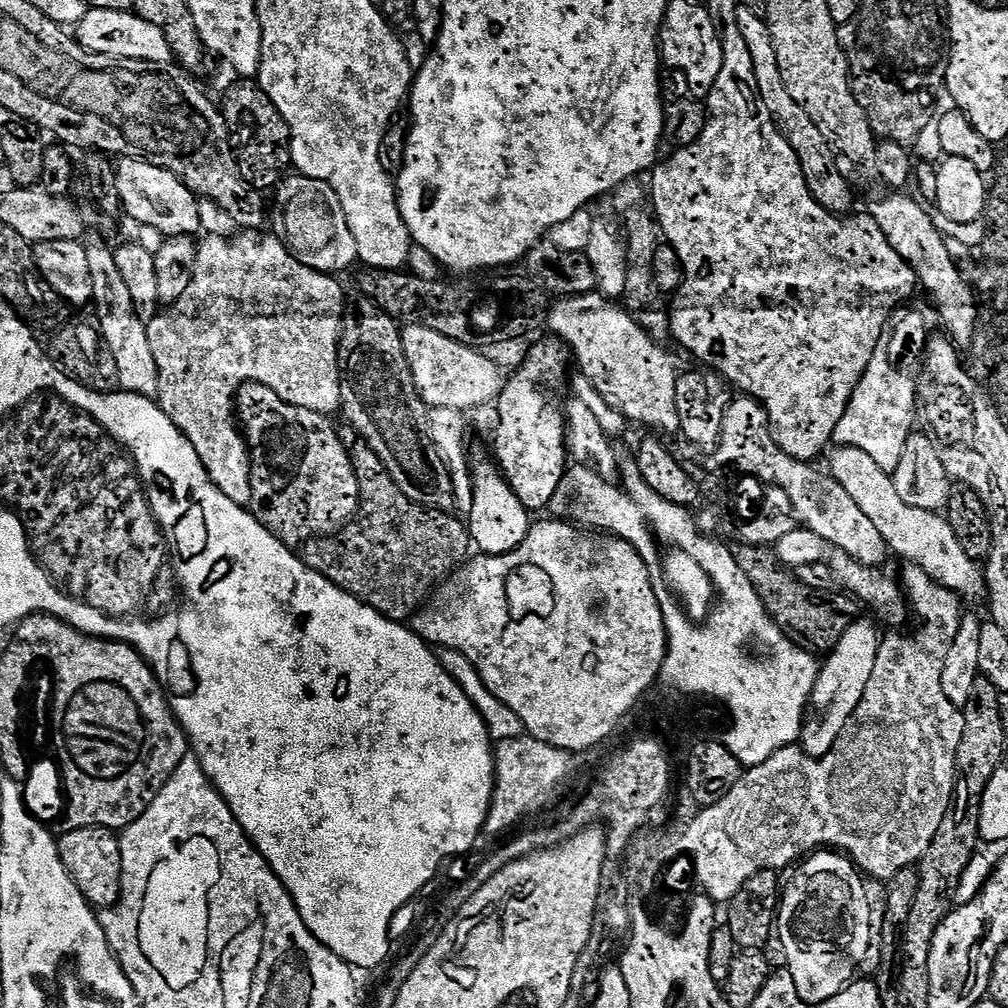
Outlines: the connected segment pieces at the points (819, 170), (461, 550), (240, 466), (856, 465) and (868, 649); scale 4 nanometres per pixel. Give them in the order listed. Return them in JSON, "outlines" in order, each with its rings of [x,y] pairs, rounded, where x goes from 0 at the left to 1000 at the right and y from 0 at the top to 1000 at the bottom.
{"outlines":[[[[731,7],[732,30],[736,30],[736,38],[740,38],[740,46],[744,46],[746,59],[746,75],[752,81],[754,96],[758,108],[766,115],[771,127],[778,132],[782,144],[788,149],[792,161],[796,165],[796,173],[800,177],[800,185],[804,192],[820,210],[841,212],[845,206],[845,187],[842,176],[835,174],[829,167],[823,145],[819,137],[815,137],[815,129],[804,121],[804,113],[784,97],[784,89],[780,89],[780,81],[776,81],[776,73],[772,69],[772,60],[768,50],[766,35],[762,29],[762,21],[758,16],[750,16],[746,11]]],[[[348,423],[338,424],[336,430],[342,444],[347,446],[351,470],[355,474],[357,504],[337,527],[329,529],[328,532],[305,536],[300,541],[302,561],[311,563],[313,567],[319,569],[339,585],[351,589],[371,605],[380,607],[389,615],[400,616],[424,596],[427,588],[438,576],[447,571],[457,560],[465,555],[466,529],[461,517],[455,511],[448,508],[437,508],[434,504],[424,505],[415,498],[403,494],[403,490],[395,486],[391,474],[387,474],[379,454],[375,454],[375,450],[363,438],[355,435]]],[[[242,228],[229,236],[225,234],[207,234],[201,235],[197,239],[195,248],[195,258],[192,260],[191,275],[188,276],[188,284],[176,299],[166,303],[162,308],[155,311],[150,318],[146,320],[147,334],[149,335],[149,348],[153,351],[153,363],[157,363],[157,383],[159,391],[157,400],[160,407],[171,416],[173,423],[177,423],[179,430],[188,437],[196,446],[196,454],[204,462],[208,474],[234,500],[243,502],[250,499],[250,479],[248,478],[248,466],[250,465],[250,453],[245,436],[232,412],[232,398],[235,389],[244,379],[256,379],[268,383],[276,395],[288,399],[292,403],[300,403],[304,407],[320,409],[322,411],[336,410],[337,404],[337,328],[341,318],[341,308],[343,305],[343,293],[341,286],[336,282],[332,273],[316,270],[308,264],[304,264],[299,258],[291,257],[290,278],[285,278],[278,271],[276,263],[270,259],[270,249],[274,246],[274,238],[270,234],[258,235],[259,231],[254,228]]],[[[829,442],[824,445],[825,453],[821,456],[820,466],[826,476],[834,480],[847,498],[863,517],[867,518],[875,534],[881,540],[882,549],[894,552],[904,561],[916,565],[925,575],[936,583],[941,583],[953,593],[959,591],[975,592],[978,587],[976,569],[973,561],[963,556],[954,546],[954,538],[946,534],[946,526],[933,508],[899,502],[887,486],[884,471],[878,465],[850,444]]],[[[860,614],[846,615],[813,660],[813,668],[808,677],[806,692],[802,696],[792,735],[793,741],[797,742],[801,750],[813,752],[825,743],[827,736],[831,734],[831,728],[835,728],[839,716],[851,702],[855,688],[859,688],[859,680],[863,677],[863,668],[867,666],[867,653],[871,653],[871,641],[875,634],[870,616]]]]}

